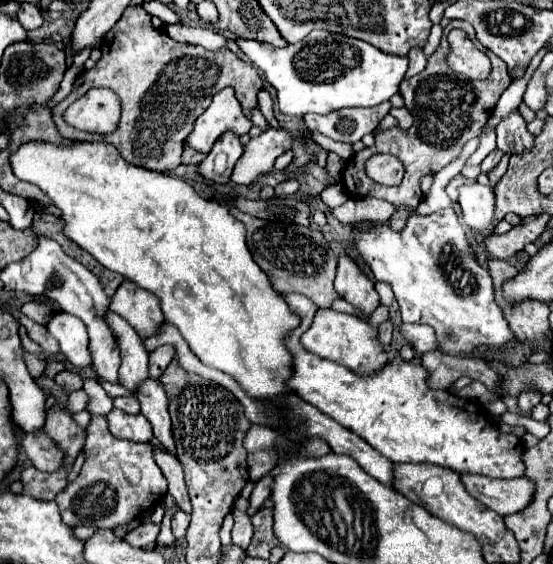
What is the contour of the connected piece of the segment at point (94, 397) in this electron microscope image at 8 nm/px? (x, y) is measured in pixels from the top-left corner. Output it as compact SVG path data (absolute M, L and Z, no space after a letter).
M86 380L84 382L84 392L88 394L88 412L92 414L92 416L106 416L112 408L114 408L114 404L112 404L112 398L104 392L104 388L100 386L100 382L96 382L96 380Z

